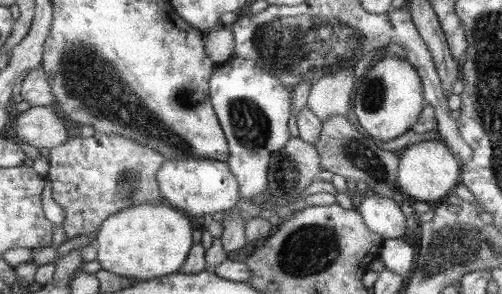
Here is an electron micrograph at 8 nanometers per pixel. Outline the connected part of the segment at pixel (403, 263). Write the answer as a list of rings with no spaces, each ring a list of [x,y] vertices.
[[[385,239],[379,248],[378,259],[383,263],[384,270],[393,272],[401,277],[411,269],[415,253],[409,244],[401,239]]]

